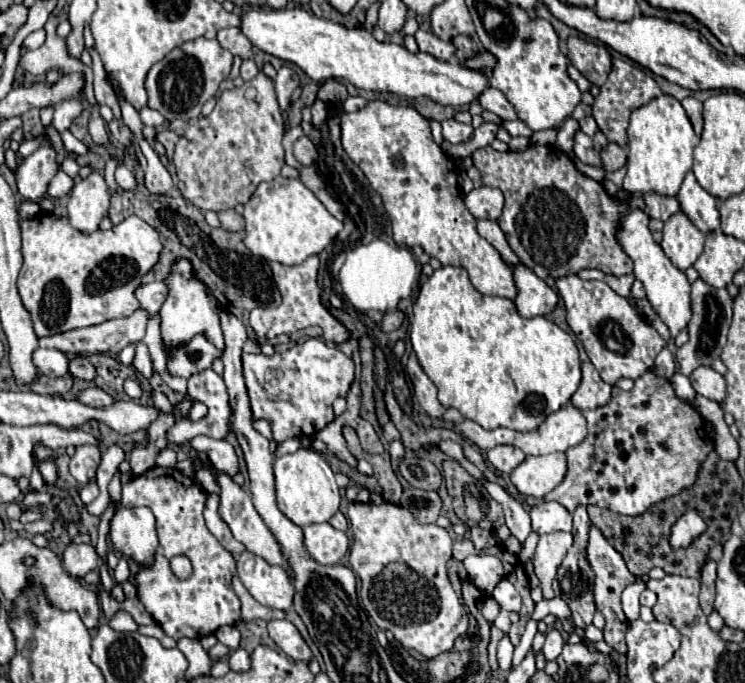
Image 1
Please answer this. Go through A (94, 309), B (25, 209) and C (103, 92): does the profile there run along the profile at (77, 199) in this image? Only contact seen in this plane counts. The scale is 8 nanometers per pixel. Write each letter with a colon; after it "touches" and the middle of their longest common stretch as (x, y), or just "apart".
A: touches (78, 229)
B: apart
C: apart

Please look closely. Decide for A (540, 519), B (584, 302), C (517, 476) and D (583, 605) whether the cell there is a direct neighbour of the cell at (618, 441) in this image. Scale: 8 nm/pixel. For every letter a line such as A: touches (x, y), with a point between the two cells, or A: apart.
A: touches (560, 504)
B: touches (642, 374)
C: touches (562, 479)
D: touches (577, 506)

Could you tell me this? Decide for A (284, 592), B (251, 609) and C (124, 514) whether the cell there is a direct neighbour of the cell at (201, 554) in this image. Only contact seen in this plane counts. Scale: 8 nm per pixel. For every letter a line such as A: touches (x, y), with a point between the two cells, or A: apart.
A: touches (235, 565)
B: touches (237, 595)
C: touches (155, 528)

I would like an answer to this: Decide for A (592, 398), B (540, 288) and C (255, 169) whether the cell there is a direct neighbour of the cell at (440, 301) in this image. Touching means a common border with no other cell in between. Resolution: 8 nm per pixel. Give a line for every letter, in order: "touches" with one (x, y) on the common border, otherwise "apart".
A: touches (579, 384)
B: touches (524, 316)
C: apart

